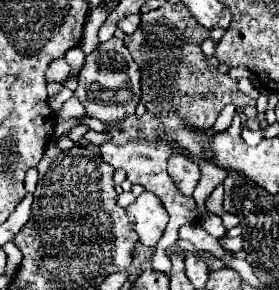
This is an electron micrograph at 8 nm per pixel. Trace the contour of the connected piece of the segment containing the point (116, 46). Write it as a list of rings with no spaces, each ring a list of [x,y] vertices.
[[[112,37],[106,43],[100,43],[90,55],[86,55],[84,67],[78,77],[78,89],[74,95],[80,99],[80,103],[86,107],[86,113],[90,117],[100,119],[106,125],[116,125],[128,117],[134,115],[136,105],[140,101],[140,67],[130,57],[130,51],[126,49],[122,39]]]

